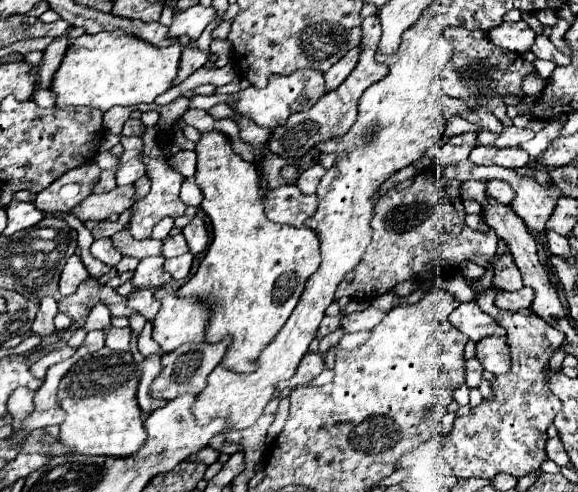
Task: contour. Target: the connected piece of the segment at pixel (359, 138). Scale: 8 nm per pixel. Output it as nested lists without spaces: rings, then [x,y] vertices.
[[[422,17],[402,33],[402,43],[396,53],[376,53],[376,61],[390,67],[388,75],[370,85],[360,97],[358,121],[346,135],[316,145],[320,153],[332,151],[338,155],[334,167],[328,169],[318,185],[318,209],[304,223],[304,227],[314,229],[320,237],[322,263],[318,271],[310,275],[290,319],[260,353],[256,371],[234,373],[218,365],[210,373],[208,385],[194,405],[194,417],[200,425],[206,425],[216,417],[228,417],[228,429],[224,429],[224,433],[254,425],[266,403],[272,399],[276,385],[296,373],[298,363],[316,337],[326,307],[334,301],[338,283],[350,269],[354,269],[354,265],[360,263],[366,247],[370,245],[370,219],[374,207],[374,201],[370,199],[372,193],[392,173],[414,163],[428,147],[440,143],[440,121],[444,115],[442,107],[438,107],[438,97],[442,91],[444,67],[452,59],[454,51],[456,47],[444,39],[444,27],[438,23],[438,17]]]

